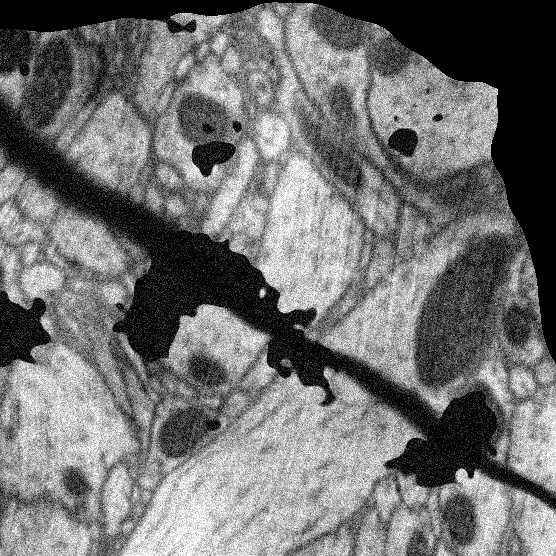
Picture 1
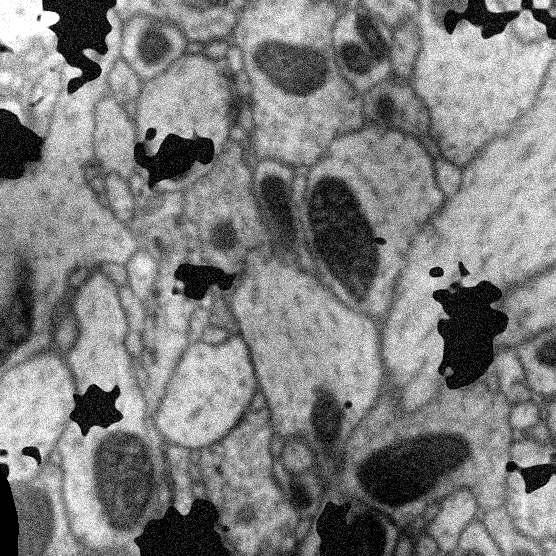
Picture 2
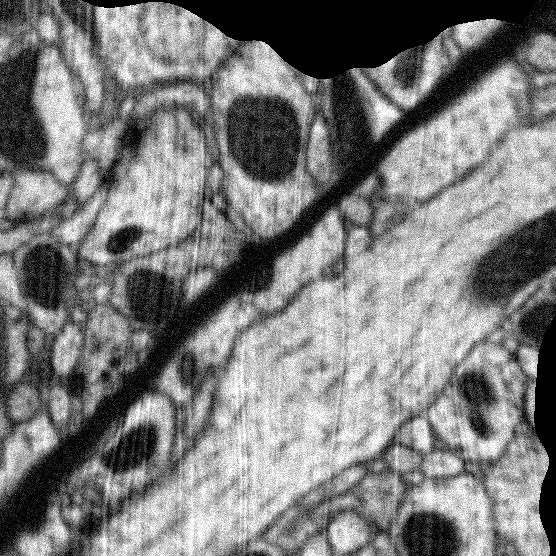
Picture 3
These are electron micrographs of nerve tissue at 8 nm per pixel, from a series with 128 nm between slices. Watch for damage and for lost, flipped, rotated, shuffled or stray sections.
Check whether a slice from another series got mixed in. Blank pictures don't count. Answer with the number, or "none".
none

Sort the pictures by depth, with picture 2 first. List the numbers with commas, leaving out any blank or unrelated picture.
2, 3, 1

